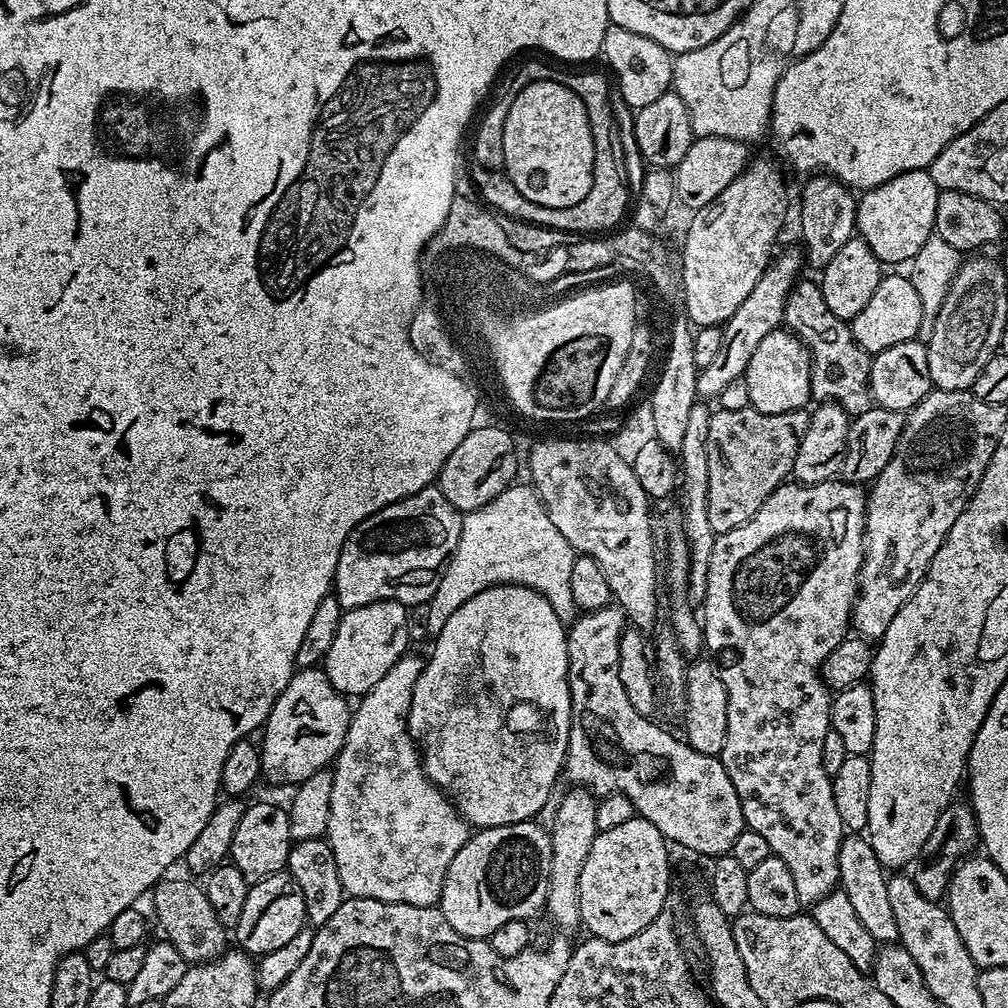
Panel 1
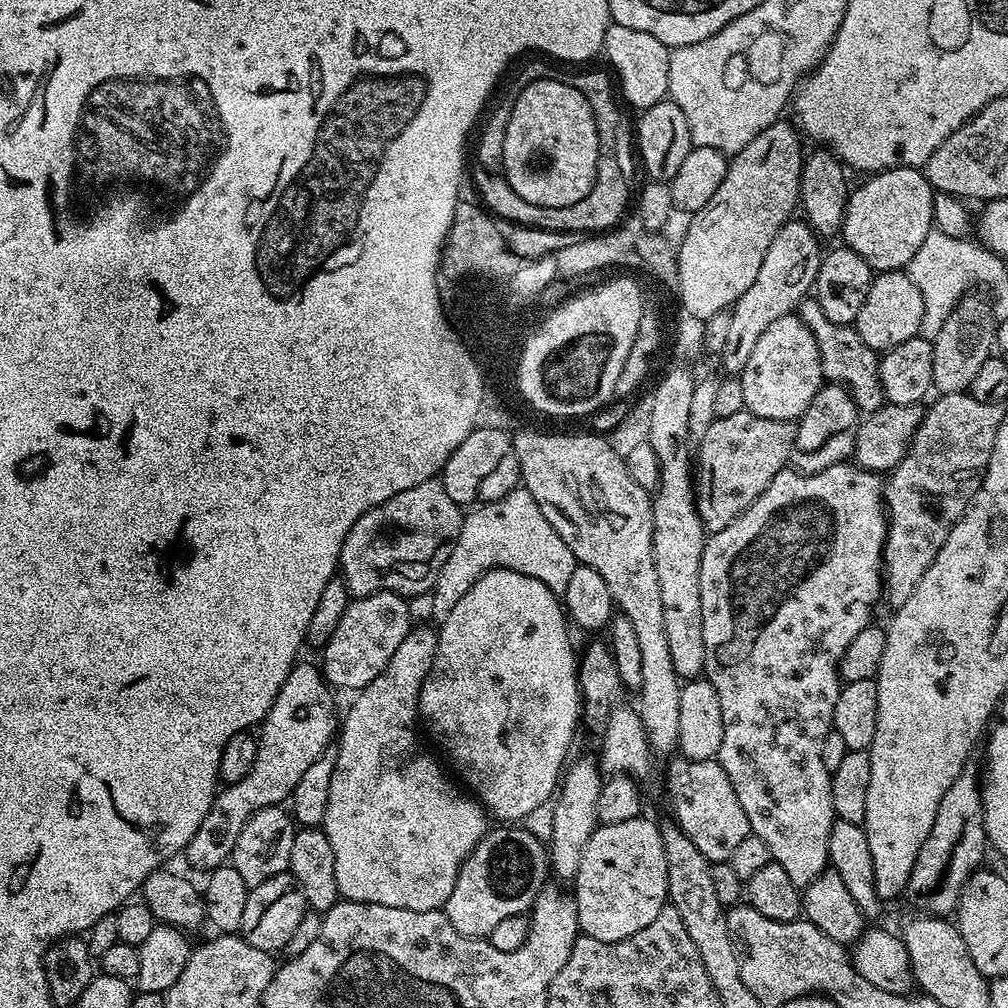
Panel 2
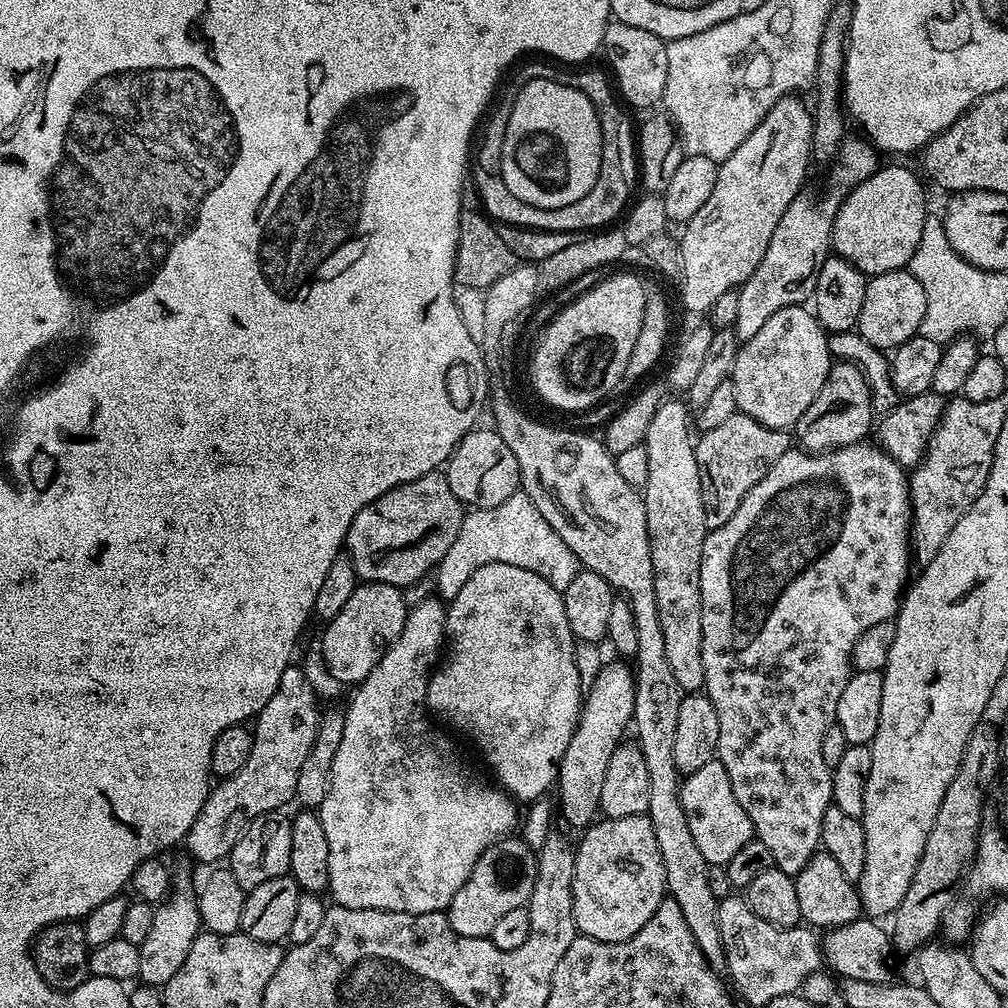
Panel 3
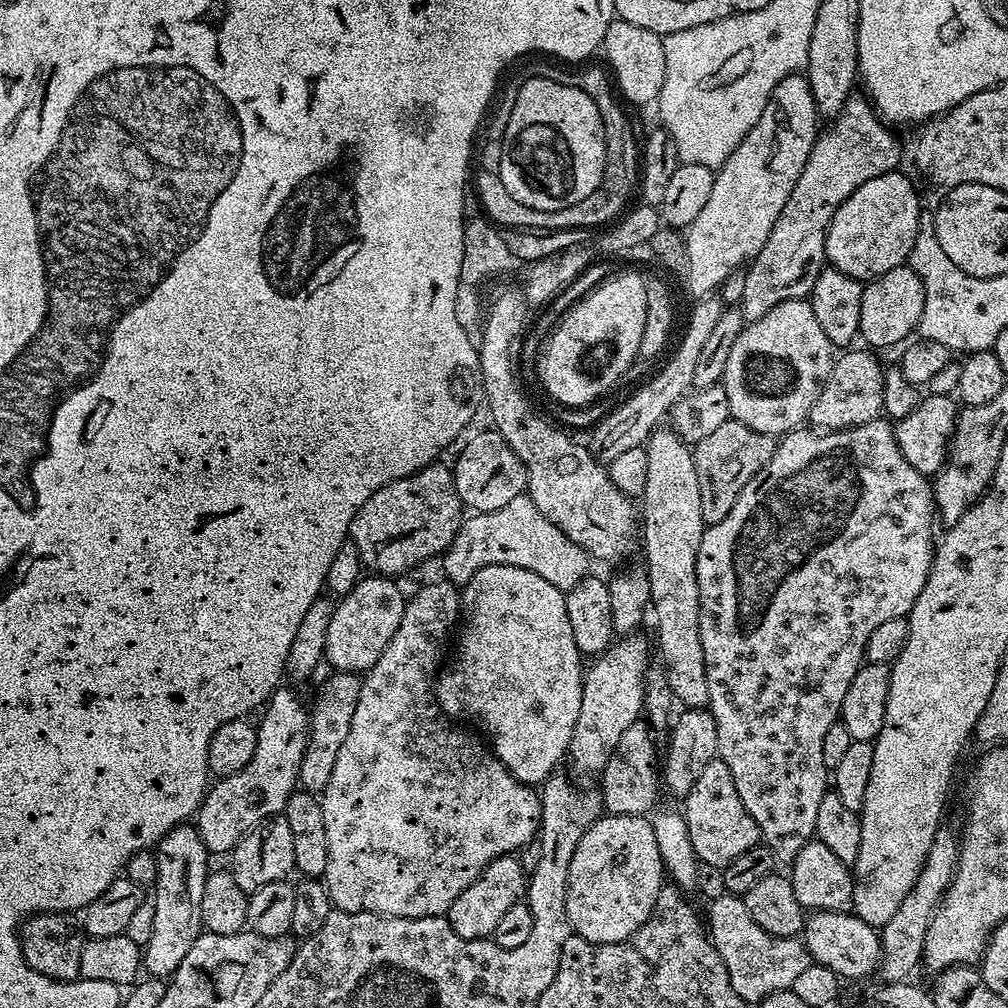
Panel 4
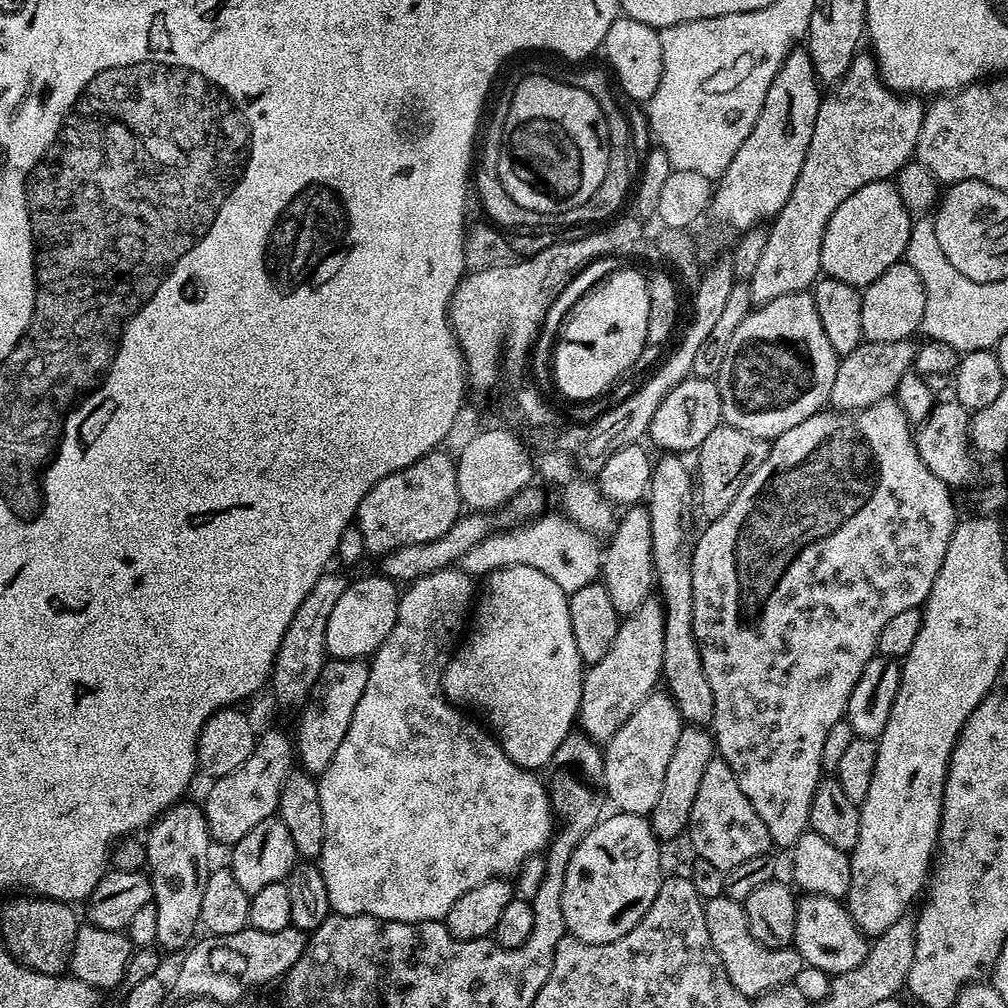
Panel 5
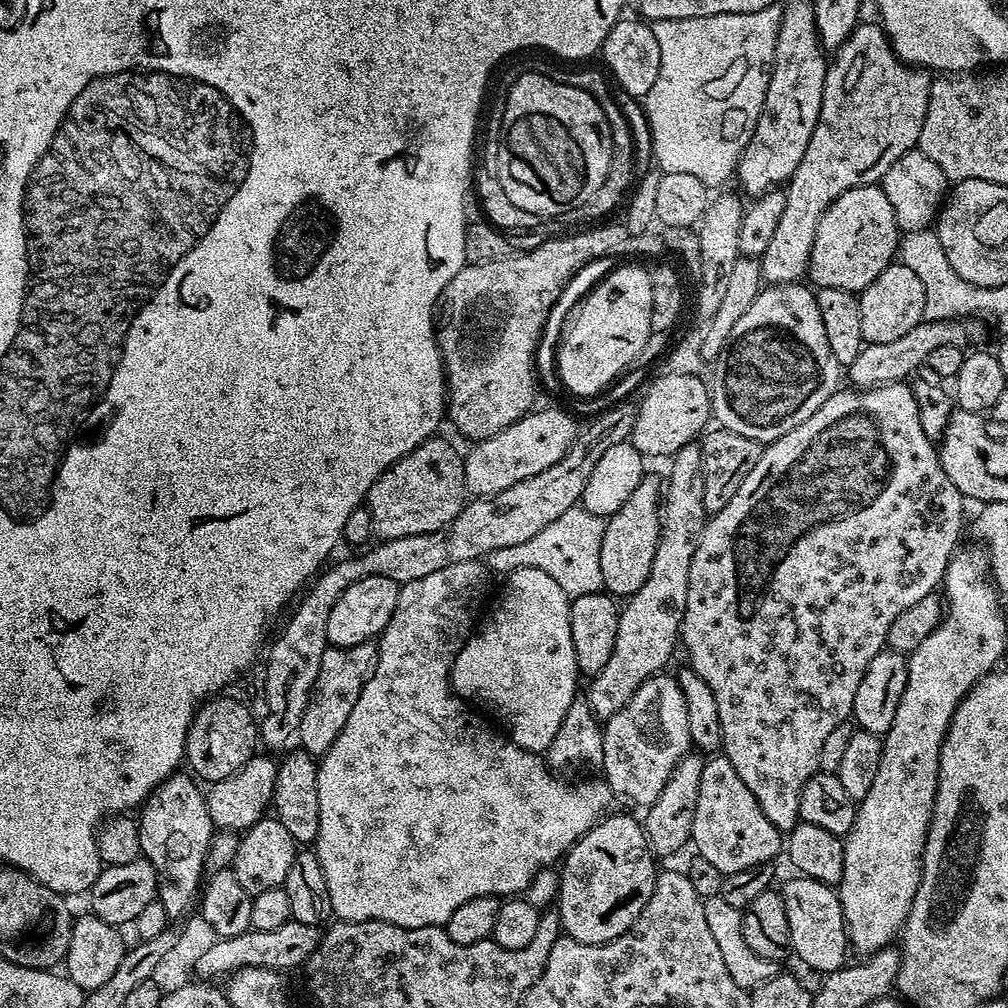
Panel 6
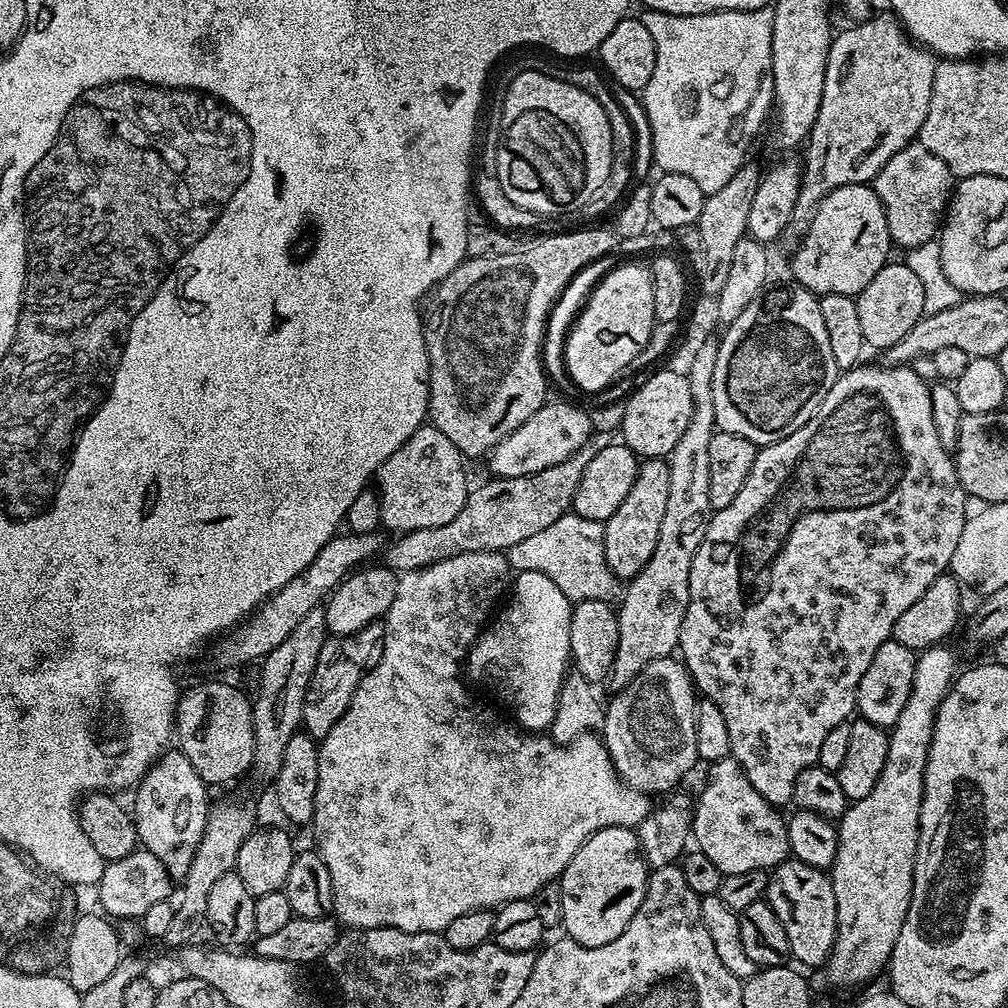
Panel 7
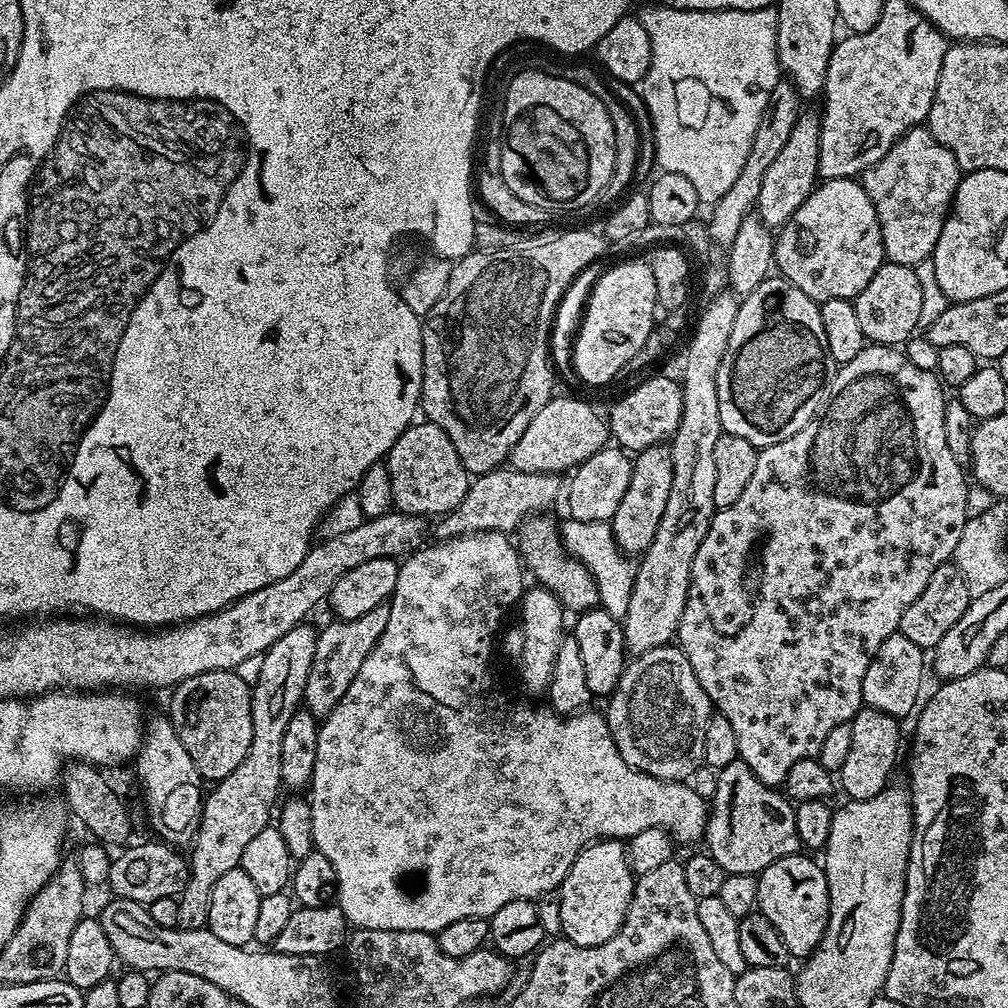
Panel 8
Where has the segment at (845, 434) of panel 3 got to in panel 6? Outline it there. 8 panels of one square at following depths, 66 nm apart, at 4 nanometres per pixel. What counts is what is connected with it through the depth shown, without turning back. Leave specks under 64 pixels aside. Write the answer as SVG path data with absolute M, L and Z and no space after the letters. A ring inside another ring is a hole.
M924 320L914 330L902 334L895 342L878 342L877 344L865 344L863 350L854 358L852 364L847 365L846 376L853 380L853 385L861 389L875 387L878 384L895 384L904 382L913 375L916 367L927 365L930 354L937 346L954 345L959 348L967 347L967 342L978 342L984 336L983 324L978 320Z

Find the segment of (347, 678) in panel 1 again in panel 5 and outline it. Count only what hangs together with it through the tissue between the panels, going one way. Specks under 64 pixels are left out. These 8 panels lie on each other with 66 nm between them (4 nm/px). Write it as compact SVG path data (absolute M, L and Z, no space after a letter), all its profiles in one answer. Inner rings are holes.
M383 574L353 579L348 589L338 598L330 618L325 620L327 655L338 660L358 660L368 658L382 646L382 642L394 630L398 618L400 592L397 581L389 580Z

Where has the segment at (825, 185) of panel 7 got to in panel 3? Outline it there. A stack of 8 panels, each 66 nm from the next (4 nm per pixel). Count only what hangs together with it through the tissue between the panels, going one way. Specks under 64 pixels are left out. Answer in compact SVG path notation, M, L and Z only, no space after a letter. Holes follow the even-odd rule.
M845 138L841 141L840 151L837 152L835 160L827 169L829 178L838 187L844 188L843 190L828 188L820 197L808 192L809 190L802 190L794 198L794 202L790 202L790 206L786 206L786 214L782 214L782 218L778 218L778 226L774 226L774 234L770 234L770 246L766 246L766 254L762 254L762 262L758 262L758 270L754 270L754 274L750 274L747 282L740 285L738 289L738 316L734 325L737 341L743 342L754 338L754 334L758 334L758 330L762 330L766 318L778 314L778 310L782 310L786 306L803 305L811 297L812 291L816 288L818 270L822 270L822 262L826 262L830 255L832 223L836 217L836 211L840 209L840 204L844 201L845 190L851 190L866 178L873 176L878 167L877 149L873 148L867 139L859 139Z

